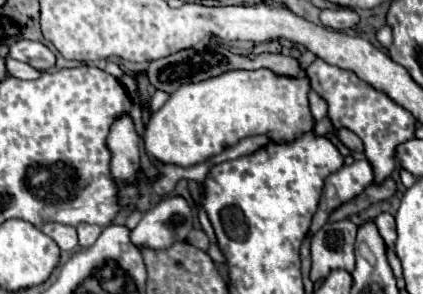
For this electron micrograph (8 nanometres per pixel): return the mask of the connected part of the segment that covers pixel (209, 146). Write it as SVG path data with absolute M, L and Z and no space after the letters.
M269 68L259 70L229 70L221 76L213 76L209 80L201 80L197 84L183 84L169 96L165 106L157 110L151 120L147 122L143 134L143 146L147 156L159 158L167 164L179 166L195 166L205 162L207 158L221 154L227 146L237 144L241 138L267 134L273 142L293 140L313 128L313 116L309 112L307 94L311 90L309 78L291 78L291 76L277 76L269 72Z

